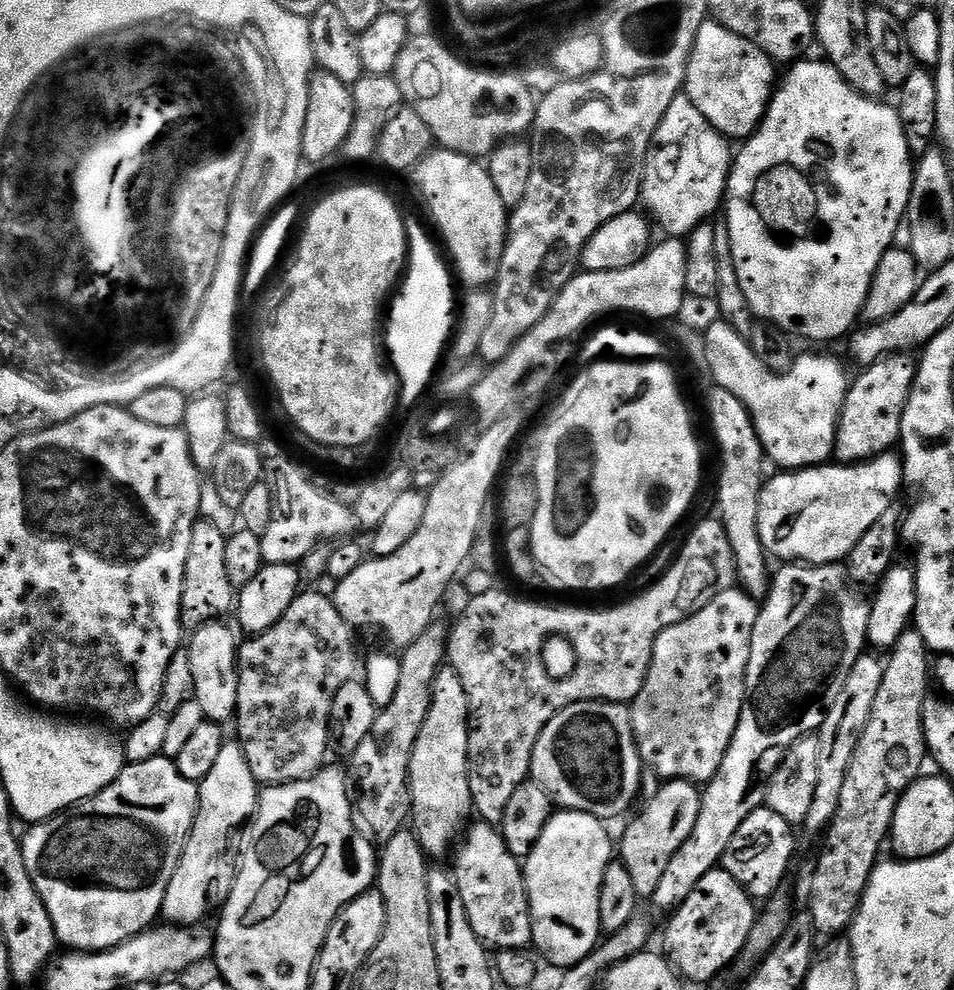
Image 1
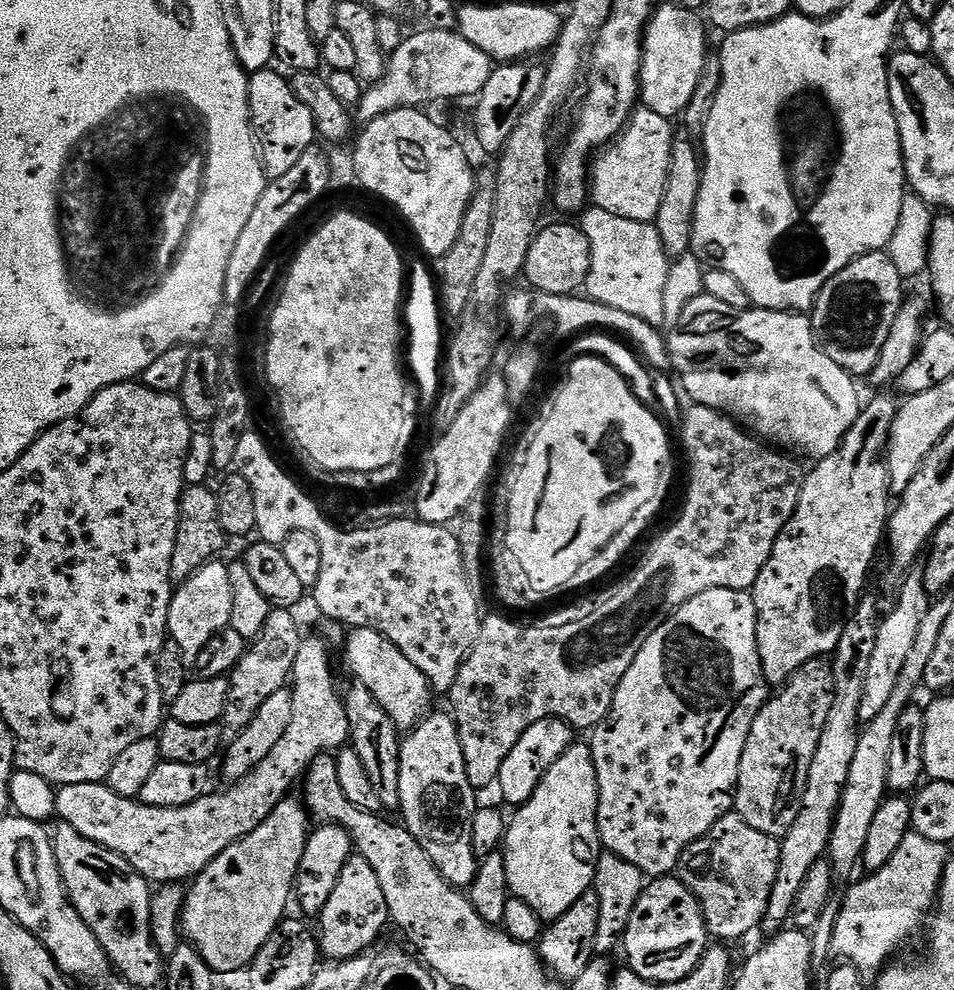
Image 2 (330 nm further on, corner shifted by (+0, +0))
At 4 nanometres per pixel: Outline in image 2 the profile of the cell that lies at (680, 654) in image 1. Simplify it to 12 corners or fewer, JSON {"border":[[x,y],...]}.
{"border":[[751,591],[690,598],[591,729],[645,877],[733,811],[766,693]]}

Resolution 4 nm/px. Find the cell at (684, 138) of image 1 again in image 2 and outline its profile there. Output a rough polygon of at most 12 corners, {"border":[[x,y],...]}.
{"border":[[637,107],[591,165],[591,203],[655,221],[667,116]]}

